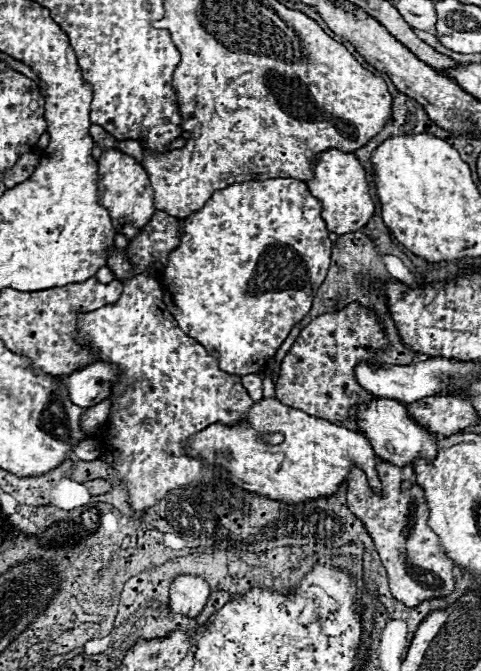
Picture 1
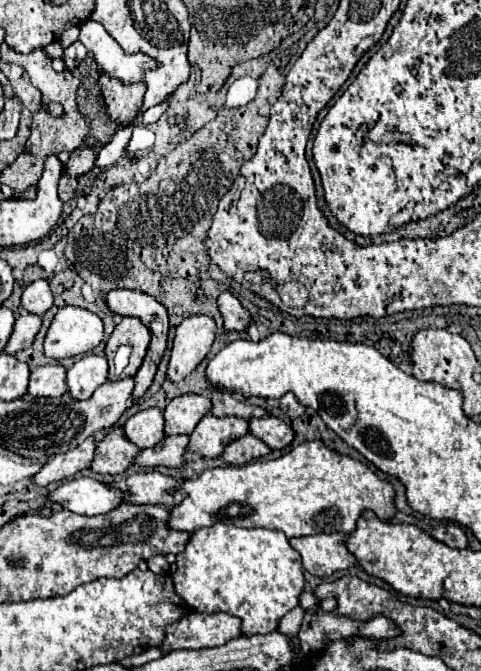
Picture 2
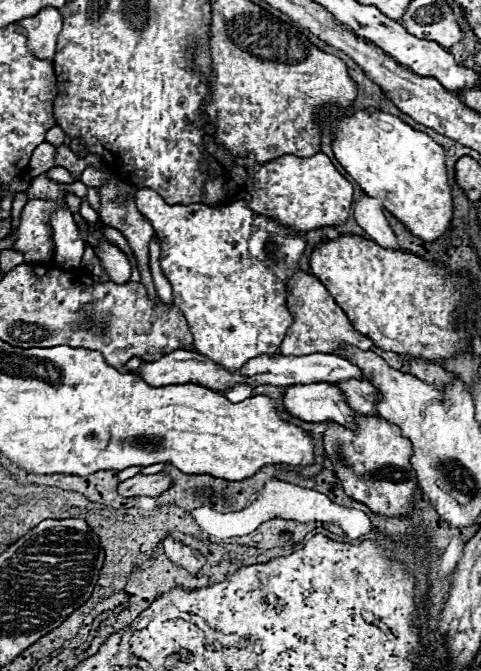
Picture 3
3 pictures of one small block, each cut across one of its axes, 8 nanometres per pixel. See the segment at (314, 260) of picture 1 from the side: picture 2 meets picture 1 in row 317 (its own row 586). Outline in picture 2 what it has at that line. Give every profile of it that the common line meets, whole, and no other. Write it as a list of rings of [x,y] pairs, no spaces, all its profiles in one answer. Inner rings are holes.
[[[214,524],[196,530],[186,550],[176,554],[172,582],[176,594],[192,610],[232,614],[242,620],[242,636],[254,636],[274,632],[280,620],[298,606],[304,592],[304,568],[300,554],[290,548],[282,532]]]

